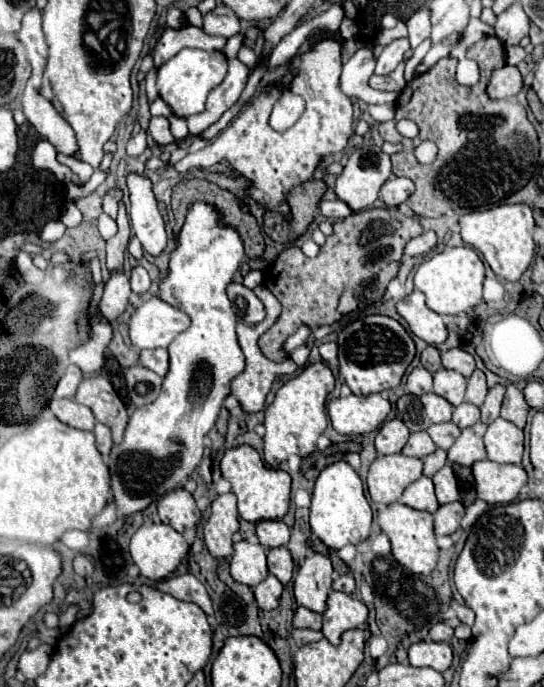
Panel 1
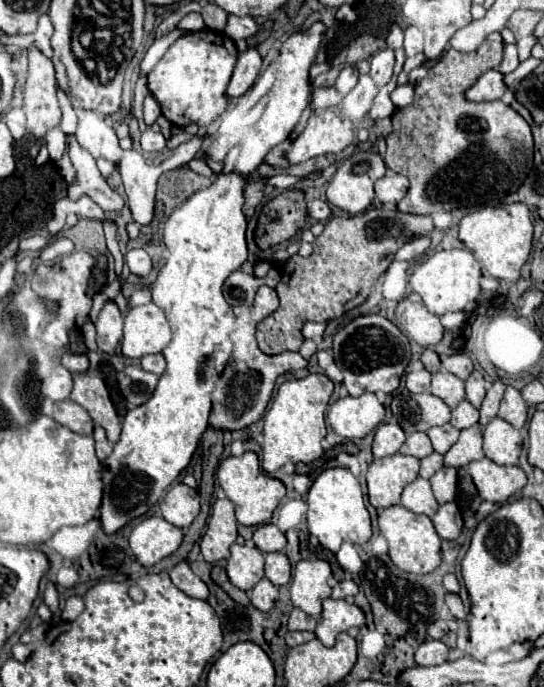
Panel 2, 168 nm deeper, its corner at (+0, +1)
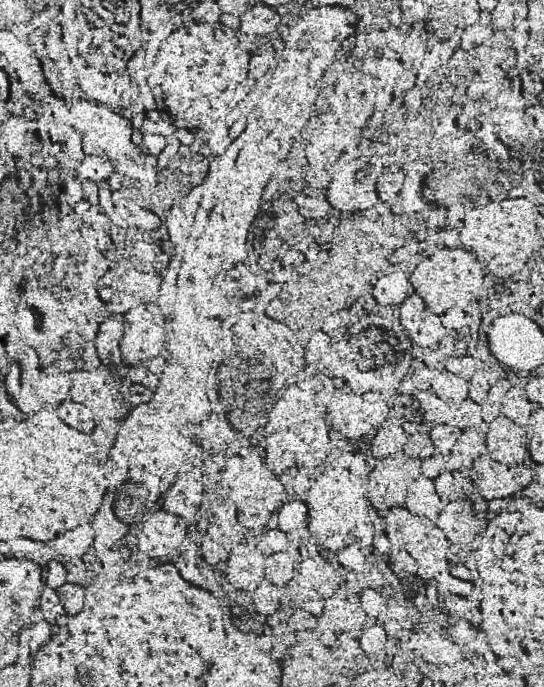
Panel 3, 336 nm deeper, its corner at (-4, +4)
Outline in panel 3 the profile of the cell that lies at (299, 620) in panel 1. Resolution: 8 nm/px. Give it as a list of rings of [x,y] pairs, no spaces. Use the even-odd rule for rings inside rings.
[[[295,608],[293,614],[289,616],[289,628],[305,628],[305,630],[313,630],[317,624],[317,618],[301,608]]]

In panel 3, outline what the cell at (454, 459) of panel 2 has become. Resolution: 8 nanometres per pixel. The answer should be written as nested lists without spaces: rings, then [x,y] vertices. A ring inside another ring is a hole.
[[[481,422],[481,424],[473,426],[473,428],[465,428],[463,436],[455,442],[451,454],[447,456],[445,468],[451,470],[451,472],[453,470],[467,472],[471,468],[473,460],[487,452],[485,434],[487,434],[487,422]]]

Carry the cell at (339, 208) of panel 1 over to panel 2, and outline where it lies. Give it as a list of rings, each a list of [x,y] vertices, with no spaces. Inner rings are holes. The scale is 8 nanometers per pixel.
[[[311,199],[307,203],[307,213],[315,221],[327,221],[331,217],[331,209],[329,209],[327,201],[321,201],[321,199]]]

